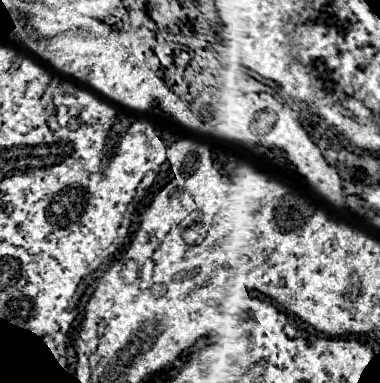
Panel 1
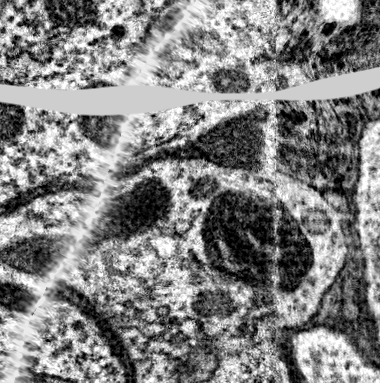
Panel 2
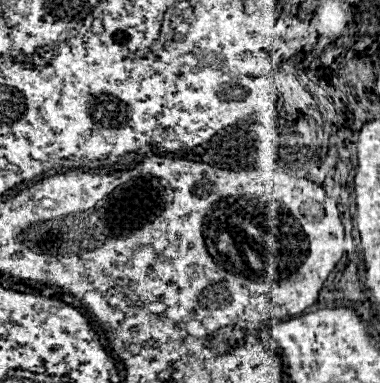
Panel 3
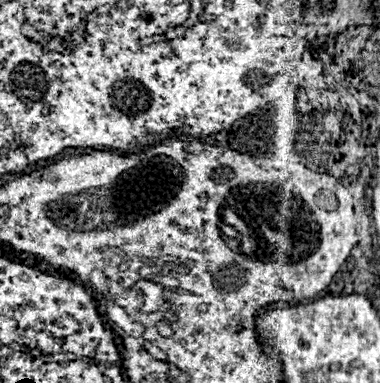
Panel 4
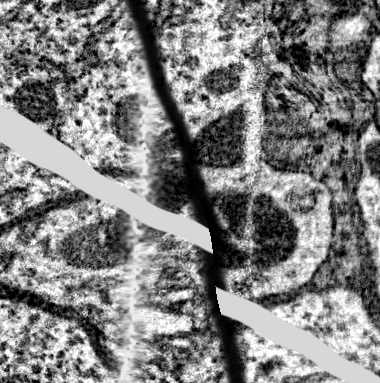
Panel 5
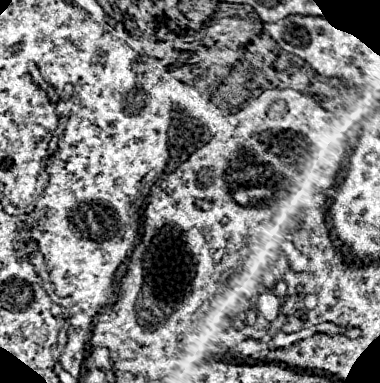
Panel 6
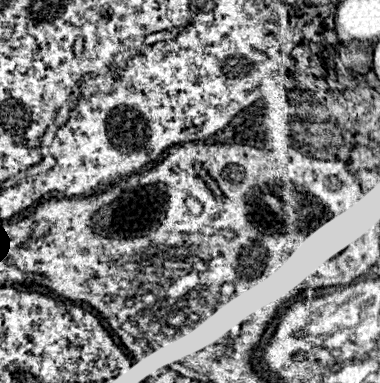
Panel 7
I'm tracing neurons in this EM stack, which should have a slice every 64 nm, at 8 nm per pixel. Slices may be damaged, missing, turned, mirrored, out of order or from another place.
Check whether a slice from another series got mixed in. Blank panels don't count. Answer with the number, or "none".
none

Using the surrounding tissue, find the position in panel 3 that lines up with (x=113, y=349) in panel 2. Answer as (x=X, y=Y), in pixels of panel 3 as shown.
(x=110, y=345)

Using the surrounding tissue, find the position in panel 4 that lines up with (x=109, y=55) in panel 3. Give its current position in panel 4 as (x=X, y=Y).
(x=133, y=33)

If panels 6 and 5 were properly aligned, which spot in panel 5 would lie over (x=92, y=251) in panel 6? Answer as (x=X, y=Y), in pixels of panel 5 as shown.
(x=109, y=145)

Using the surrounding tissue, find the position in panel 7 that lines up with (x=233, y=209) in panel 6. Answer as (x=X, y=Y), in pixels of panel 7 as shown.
(x=227, y=215)

